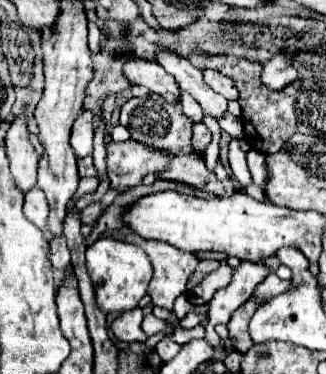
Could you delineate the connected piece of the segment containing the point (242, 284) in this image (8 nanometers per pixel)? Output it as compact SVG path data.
M241 263L239 269L233 271L233 281L219 289L209 301L209 321L205 326L205 340L217 347L221 338L215 332L215 325L229 323L235 309L239 309L251 295L253 289L267 277L267 267L263 263Z

